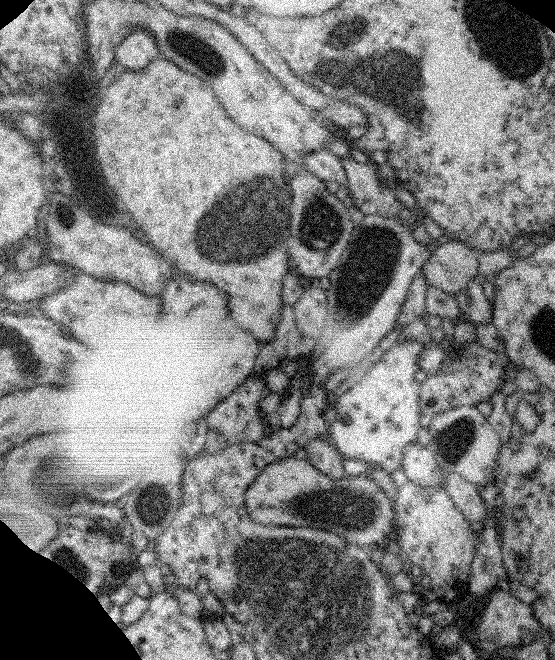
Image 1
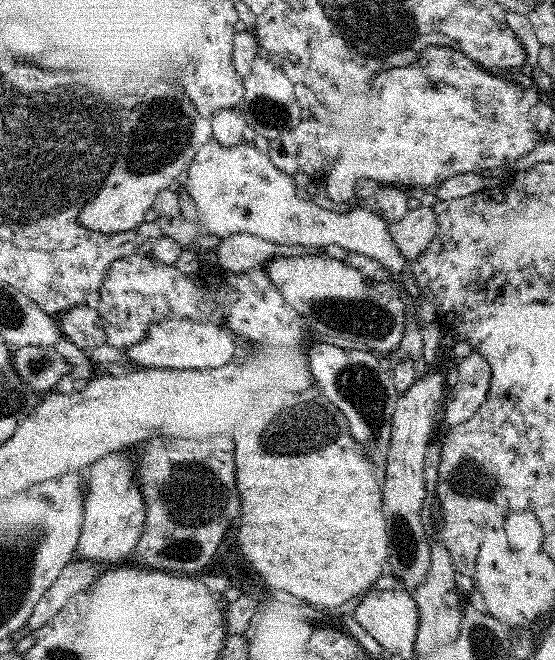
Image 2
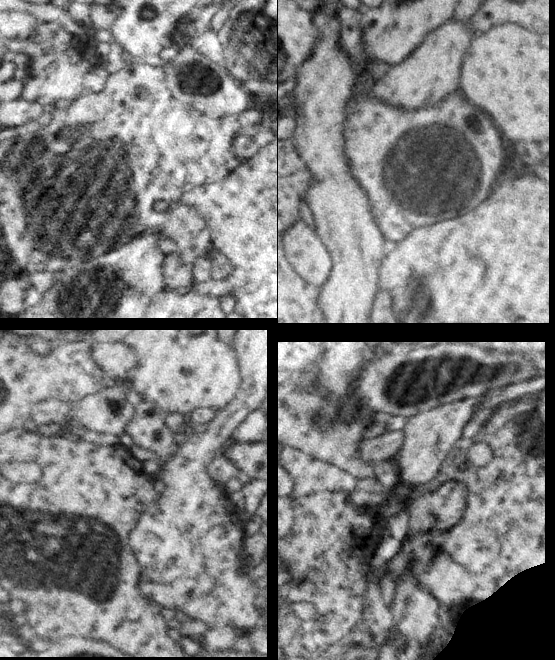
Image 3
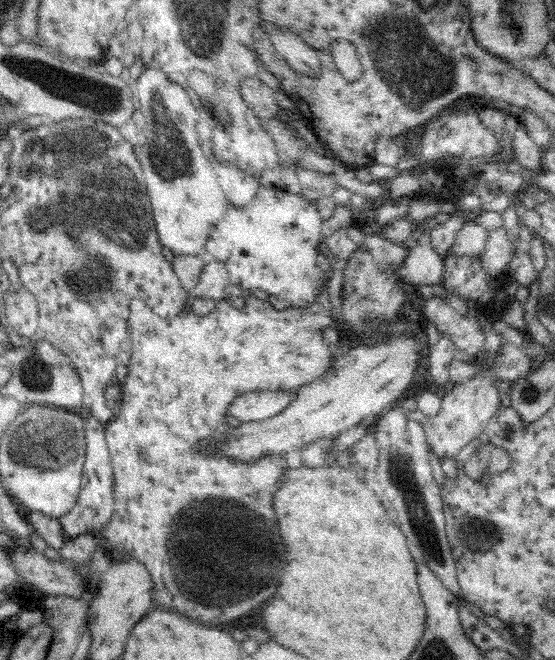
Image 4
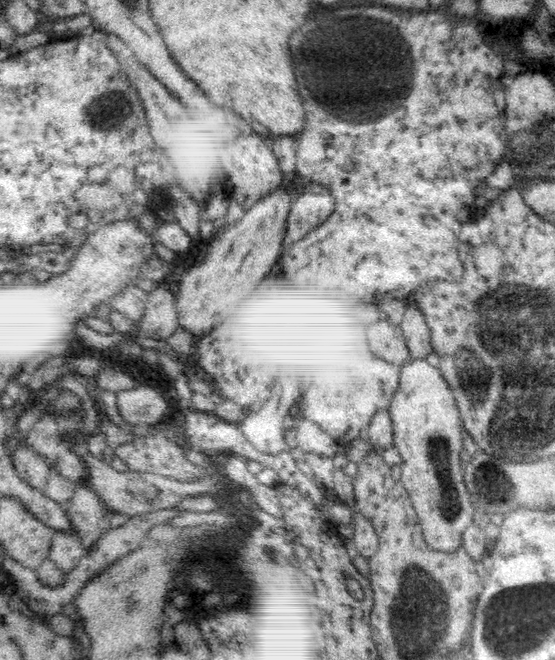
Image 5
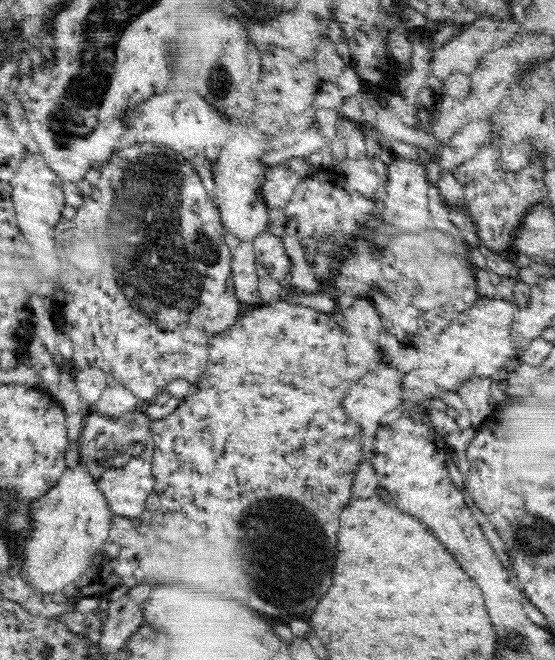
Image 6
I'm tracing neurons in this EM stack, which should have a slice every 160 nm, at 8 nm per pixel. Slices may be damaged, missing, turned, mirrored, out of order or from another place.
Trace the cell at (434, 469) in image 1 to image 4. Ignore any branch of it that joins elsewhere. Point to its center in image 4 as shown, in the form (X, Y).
(238, 186)

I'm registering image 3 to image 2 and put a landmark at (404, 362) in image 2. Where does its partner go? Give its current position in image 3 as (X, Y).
(385, 432)

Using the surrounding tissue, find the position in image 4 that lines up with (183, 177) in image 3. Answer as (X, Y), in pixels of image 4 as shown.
(108, 306)

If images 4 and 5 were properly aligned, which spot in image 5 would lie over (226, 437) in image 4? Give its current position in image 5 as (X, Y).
(361, 179)

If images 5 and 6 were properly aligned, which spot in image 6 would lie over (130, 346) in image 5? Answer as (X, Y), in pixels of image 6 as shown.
(525, 303)

